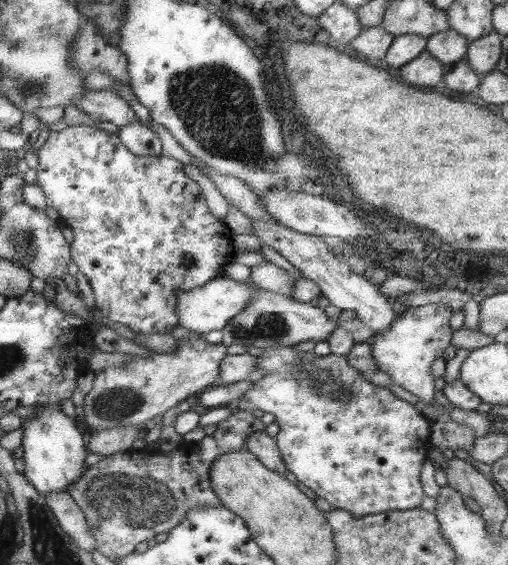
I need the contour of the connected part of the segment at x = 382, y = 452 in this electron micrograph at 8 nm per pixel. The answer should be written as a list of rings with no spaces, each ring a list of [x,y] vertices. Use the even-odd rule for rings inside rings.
[[[273,346],[264,350],[262,355],[256,357],[256,371],[253,372],[252,386],[246,389],[237,399],[226,403],[230,414],[233,415],[239,411],[252,412],[259,409],[263,413],[271,413],[273,421],[278,425],[278,433],[274,437],[278,447],[282,462],[287,471],[293,473],[298,483],[309,488],[317,498],[324,499],[332,509],[341,509],[353,517],[365,515],[374,515],[375,513],[388,512],[389,510],[401,511],[407,509],[417,509],[420,507],[423,497],[421,483],[419,482],[419,469],[423,461],[427,458],[428,449],[430,449],[430,426],[428,420],[418,411],[414,404],[407,403],[387,387],[380,388],[371,384],[367,379],[368,374],[349,367],[346,357],[330,353],[327,356],[316,356],[312,351],[299,352],[293,346]]]

